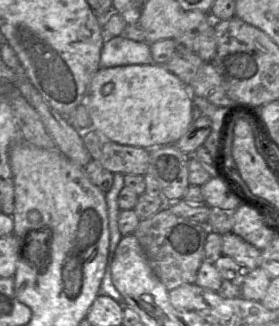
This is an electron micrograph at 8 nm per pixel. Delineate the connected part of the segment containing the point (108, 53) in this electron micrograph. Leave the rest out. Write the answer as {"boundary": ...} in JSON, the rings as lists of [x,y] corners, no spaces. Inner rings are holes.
{"boundary":[[[121,35],[105,38],[100,54],[100,67],[154,63],[150,44],[137,42]]]}

